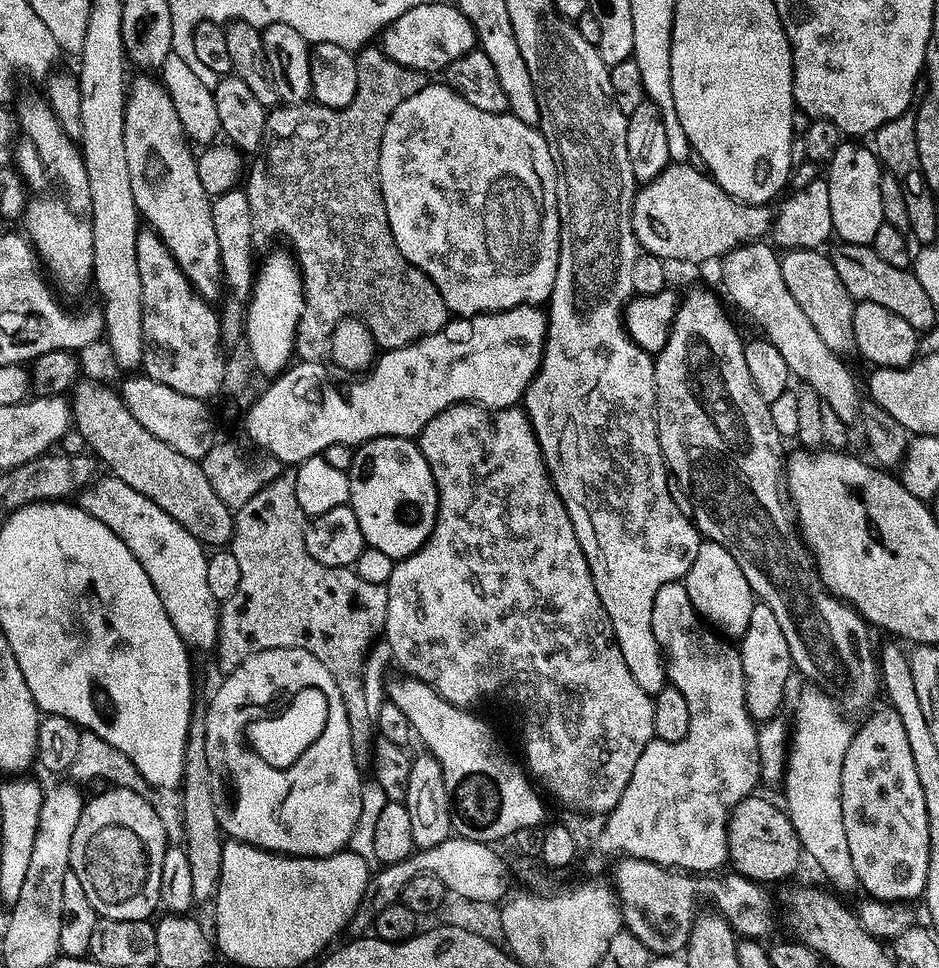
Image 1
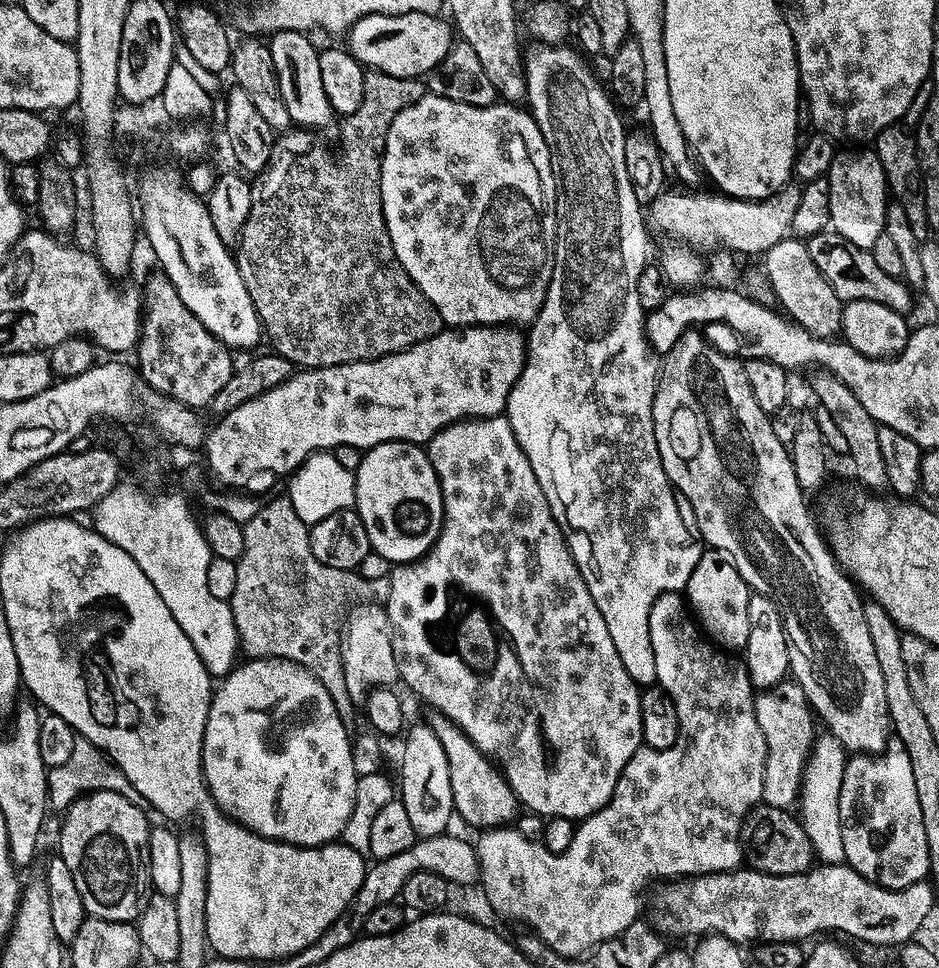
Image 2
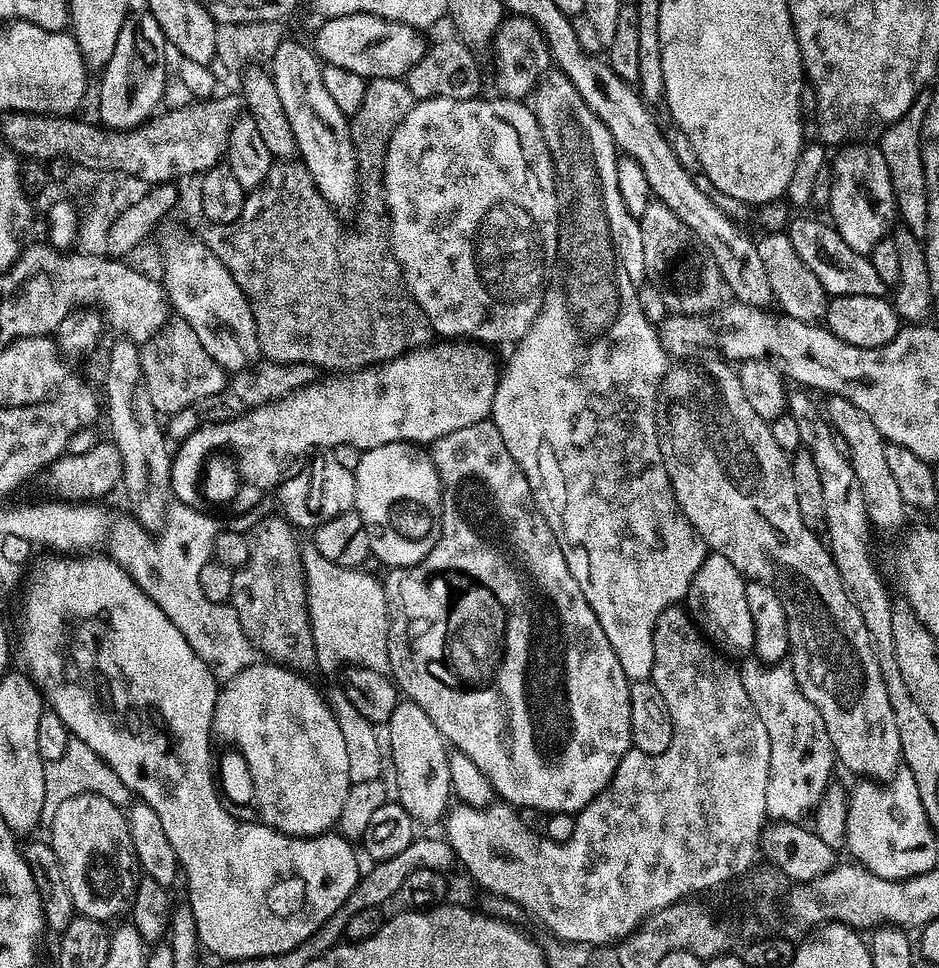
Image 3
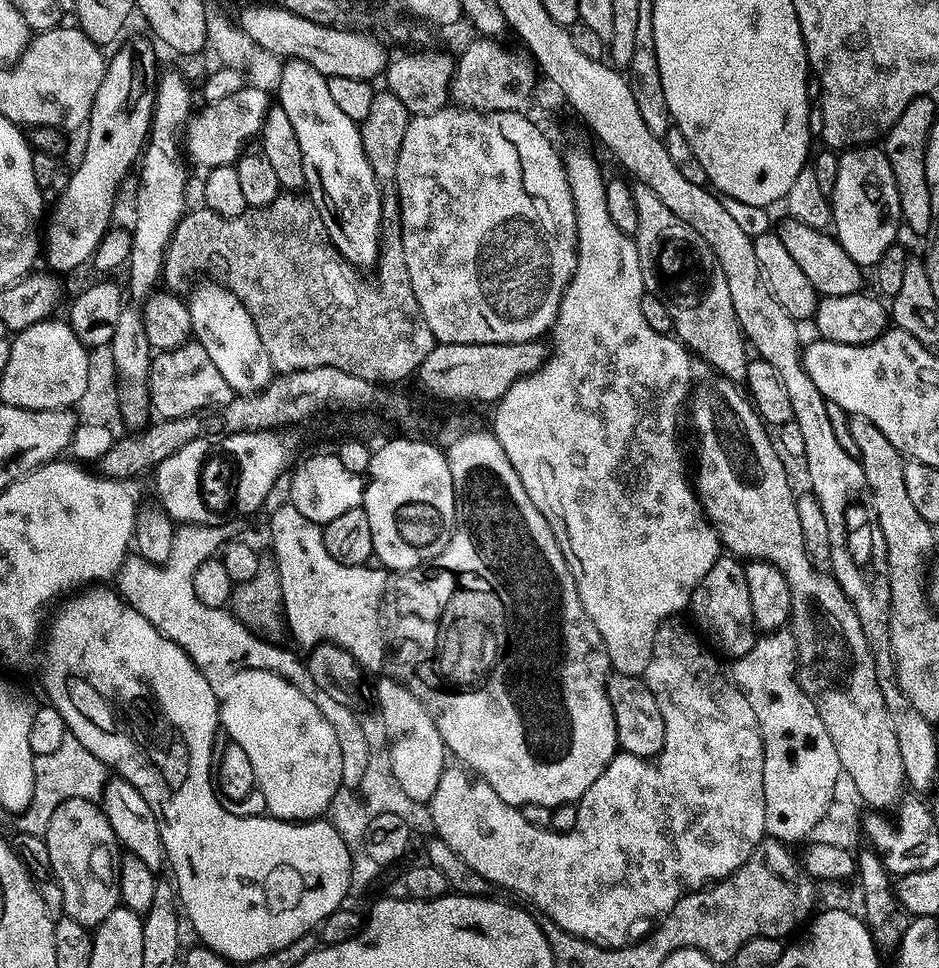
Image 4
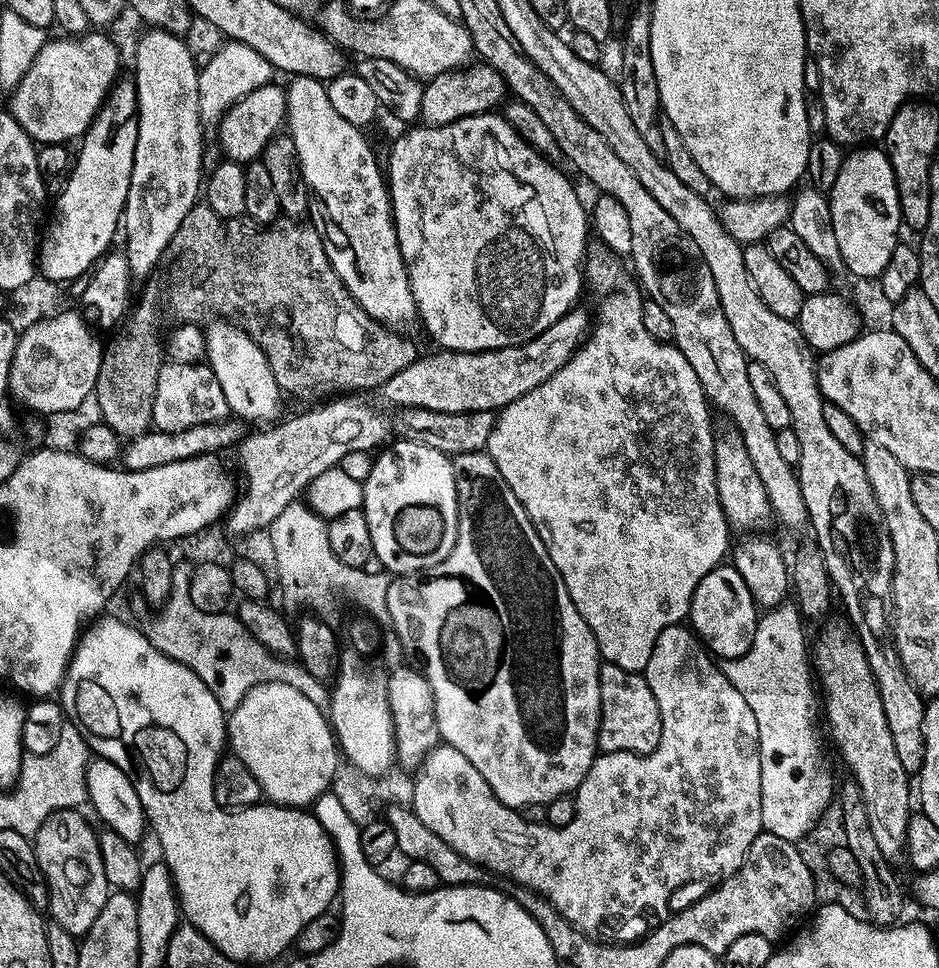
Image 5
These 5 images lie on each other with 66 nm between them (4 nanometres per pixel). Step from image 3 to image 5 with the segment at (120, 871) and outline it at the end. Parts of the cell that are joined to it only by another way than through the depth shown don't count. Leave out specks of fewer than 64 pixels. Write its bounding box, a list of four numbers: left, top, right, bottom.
[34,810,110,938]

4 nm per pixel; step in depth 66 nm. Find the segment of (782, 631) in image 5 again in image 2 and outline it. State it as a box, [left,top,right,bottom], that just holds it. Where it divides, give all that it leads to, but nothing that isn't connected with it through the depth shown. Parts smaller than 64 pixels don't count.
[756,682,818,809]

